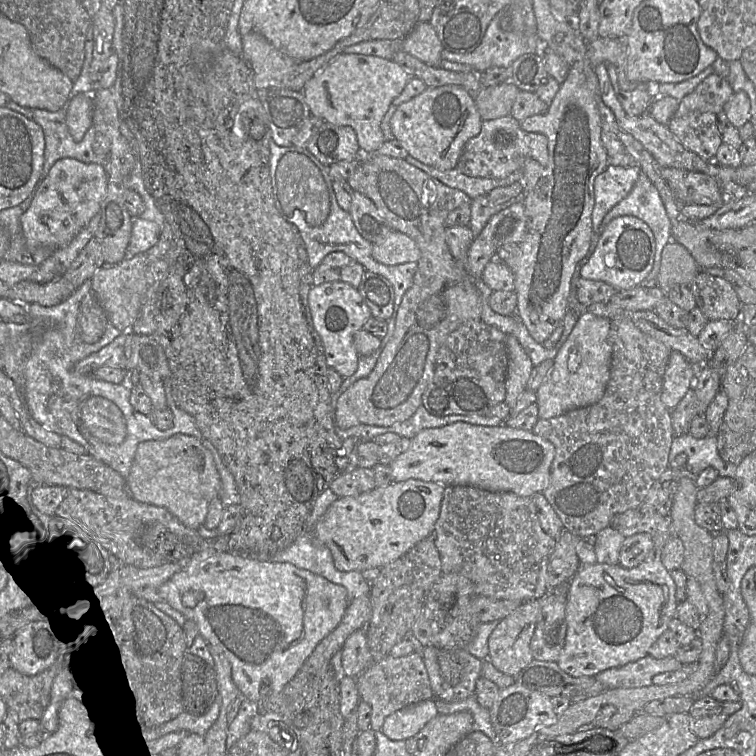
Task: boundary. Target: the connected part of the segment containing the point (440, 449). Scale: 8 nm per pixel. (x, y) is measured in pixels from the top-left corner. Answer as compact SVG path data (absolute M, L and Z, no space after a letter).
M455 422L421 430L410 440L409 448L389 464L389 468L393 483L418 479L443 486L470 485L490 492L513 492L518 496L530 497L543 492L549 486L555 454L555 446L533 431L506 425L489 427Z

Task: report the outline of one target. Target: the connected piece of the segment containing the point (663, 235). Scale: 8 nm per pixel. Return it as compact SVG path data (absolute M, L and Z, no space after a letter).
M644 172L630 193L604 217L601 231L611 220L621 216L635 216L651 229L655 240L653 267L642 286L656 286L662 250L671 240L671 221L658 189Z

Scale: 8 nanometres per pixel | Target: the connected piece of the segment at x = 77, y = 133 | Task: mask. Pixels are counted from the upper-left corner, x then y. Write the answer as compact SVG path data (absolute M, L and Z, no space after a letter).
M79 93L71 98L66 124L75 141L80 142L83 140L87 130L93 124L93 116L93 93Z

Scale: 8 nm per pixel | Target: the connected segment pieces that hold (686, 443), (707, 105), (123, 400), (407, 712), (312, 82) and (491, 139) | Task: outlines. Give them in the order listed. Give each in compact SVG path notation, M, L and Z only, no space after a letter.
M687 432L682 436L674 437L668 456L669 463L681 453L687 456L685 468L692 477L696 477L705 468L712 467L718 473L727 473L728 477L734 478L737 465L726 463L721 459L717 450L716 436L698 439Z
M715 73L710 74L692 92L678 101L678 106L668 123L669 130L687 150L704 160L714 160L716 152L722 144L721 134L717 126L717 115L733 93L725 78Z
M91 279L56 305L23 303L28 306L33 319L32 350L25 366L25 398L32 417L42 427L82 445L86 454L104 462L126 479L140 442L166 439L175 434L190 435L200 441L206 439L194 419L174 402L170 376L167 378L166 401L173 414L173 426L167 430L159 430L150 415L133 409L129 401L130 389L123 383L111 383L94 375L75 371L74 366L78 361L97 352L122 333L109 322L98 341L82 342L77 315L82 299L89 292L92 292Z
M435 698L423 700L389 715L382 729L393 740L408 740L418 734L438 714Z
M341 53L305 83L302 93L313 116L355 130L360 148L359 157L364 153L375 153L386 141L381 121L392 101L400 95L411 78L411 74L393 60Z
M507 115L489 121L483 121L480 133L476 137L470 139L465 145L456 168L470 177L503 179L513 172L522 169L527 160L531 159L538 161L543 166L548 164L549 152L547 137L541 133L523 130L520 121Z

